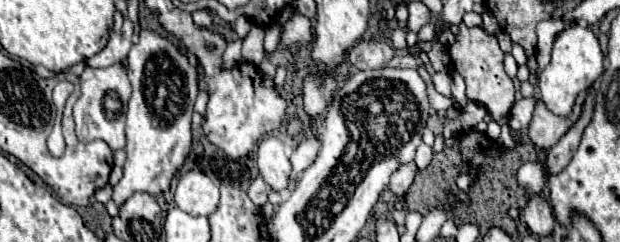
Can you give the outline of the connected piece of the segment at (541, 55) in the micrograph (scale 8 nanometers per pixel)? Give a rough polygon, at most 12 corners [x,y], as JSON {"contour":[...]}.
{"contour":[[562,18],[538,24],[538,72],[550,62],[554,36],[576,20]]}

